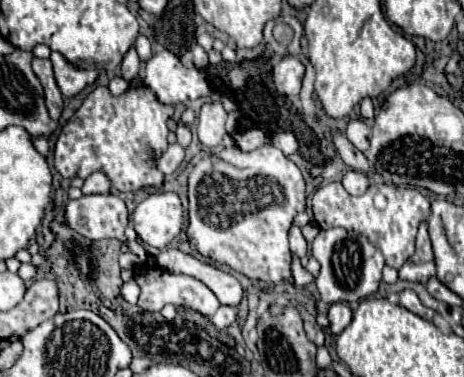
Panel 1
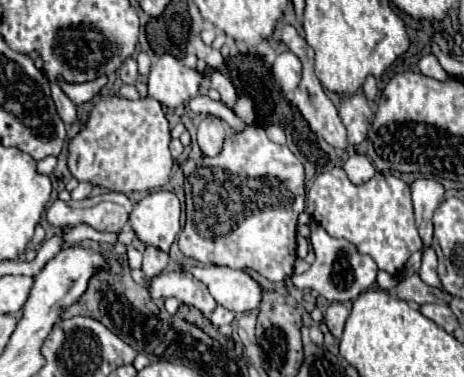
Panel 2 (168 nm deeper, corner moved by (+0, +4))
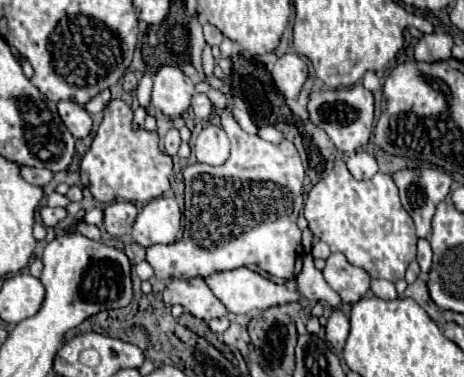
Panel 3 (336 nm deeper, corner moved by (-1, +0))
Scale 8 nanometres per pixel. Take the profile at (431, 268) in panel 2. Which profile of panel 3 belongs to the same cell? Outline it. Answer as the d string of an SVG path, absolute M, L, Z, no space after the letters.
M419 239L419 243L417 243L417 261L419 261L421 271L429 273L429 267L431 267L431 247L429 247L427 239Z

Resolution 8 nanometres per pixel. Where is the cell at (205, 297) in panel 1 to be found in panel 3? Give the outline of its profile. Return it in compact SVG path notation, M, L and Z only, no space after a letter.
M201 277L189 281L171 279L163 291L163 301L167 305L183 305L191 315L207 323L215 317L225 317L229 313Z

